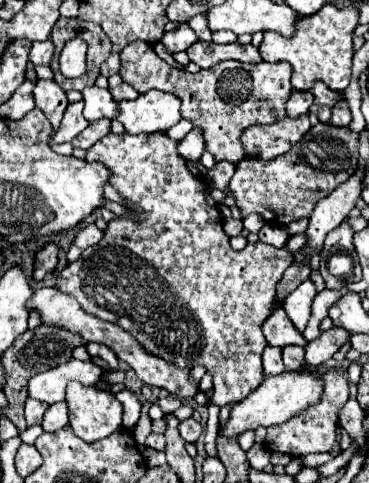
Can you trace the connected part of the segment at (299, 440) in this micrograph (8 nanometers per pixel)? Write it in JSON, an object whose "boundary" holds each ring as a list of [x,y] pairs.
{"boundary":[[[330,370],[322,374],[324,378],[324,398],[320,406],[312,406],[312,410],[306,410],[304,414],[298,414],[296,418],[290,418],[284,424],[270,426],[268,436],[266,436],[266,448],[272,452],[282,452],[290,456],[306,456],[306,454],[316,454],[316,452],[328,452],[332,450],[336,442],[336,430],[338,430],[338,412],[342,406],[348,402],[348,382],[344,376],[338,372]]]}

